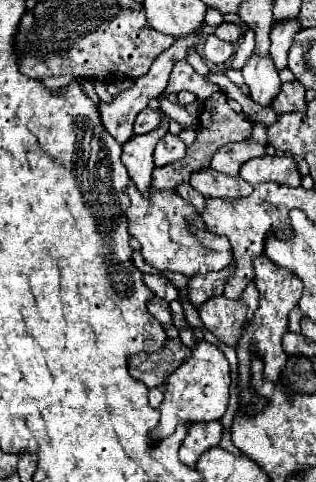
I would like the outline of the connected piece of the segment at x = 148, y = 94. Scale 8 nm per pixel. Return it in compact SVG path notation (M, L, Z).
M197 30L197 32L189 34L189 36L177 38L175 44L173 44L169 50L165 50L165 52L153 62L153 66L149 68L149 72L147 72L145 76L137 78L131 88L121 90L117 96L113 96L111 102L99 102L99 104L97 104L97 108L99 108L99 112L101 112L101 124L105 126L105 130L107 130L121 146L133 136L133 122L135 122L137 114L147 108L149 100L159 98L159 96L163 94L163 90L167 88L167 80L169 80L169 74L171 74L173 64L175 64L177 60L185 60L185 58L187 58L187 50L197 46L197 42L199 42L199 32L201 32L201 30Z

